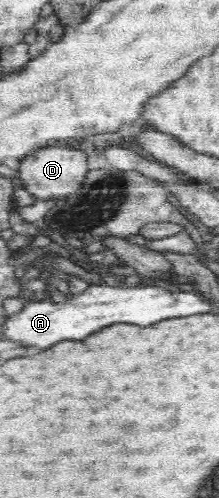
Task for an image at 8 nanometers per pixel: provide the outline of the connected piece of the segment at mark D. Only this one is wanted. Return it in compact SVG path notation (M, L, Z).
M44 147L20 160L20 183L36 199L63 200L74 195L86 179L86 154L71 147Z

